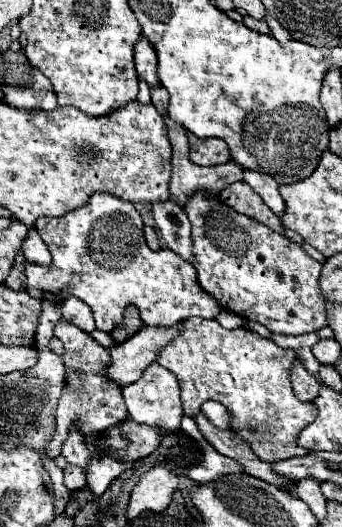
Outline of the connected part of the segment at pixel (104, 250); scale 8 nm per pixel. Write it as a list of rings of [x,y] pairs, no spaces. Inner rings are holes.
[[[93,193],[93,199],[87,201],[81,209],[73,209],[73,213],[65,213],[61,217],[39,217],[37,233],[49,247],[53,261],[47,267],[25,263],[25,275],[27,275],[27,293],[35,299],[51,299],[55,303],[61,303],[63,297],[45,297],[47,293],[53,295],[75,295],[81,301],[85,301],[93,315],[97,329],[103,333],[111,333],[123,319],[125,307],[129,303],[137,305],[141,311],[141,319],[145,325],[175,325],[177,321],[189,319],[189,317],[203,317],[203,319],[215,319],[221,307],[217,301],[197,285],[197,271],[191,263],[177,257],[177,253],[169,251],[151,251],[143,237],[143,221],[137,209],[123,199],[117,199],[109,193]]]

